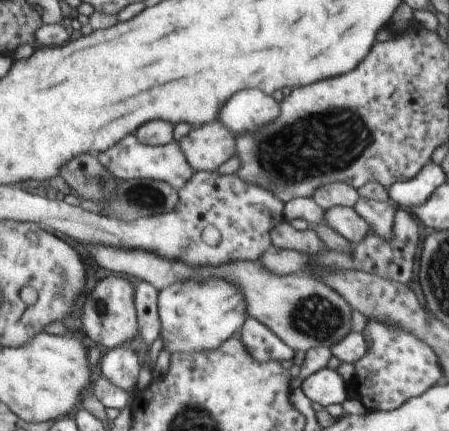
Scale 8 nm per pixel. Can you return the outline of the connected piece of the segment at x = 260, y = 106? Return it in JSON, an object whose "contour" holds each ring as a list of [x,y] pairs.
{"contour":[[[241,90],[220,112],[221,121],[234,135],[254,133],[280,115],[280,104],[261,90]]]}

